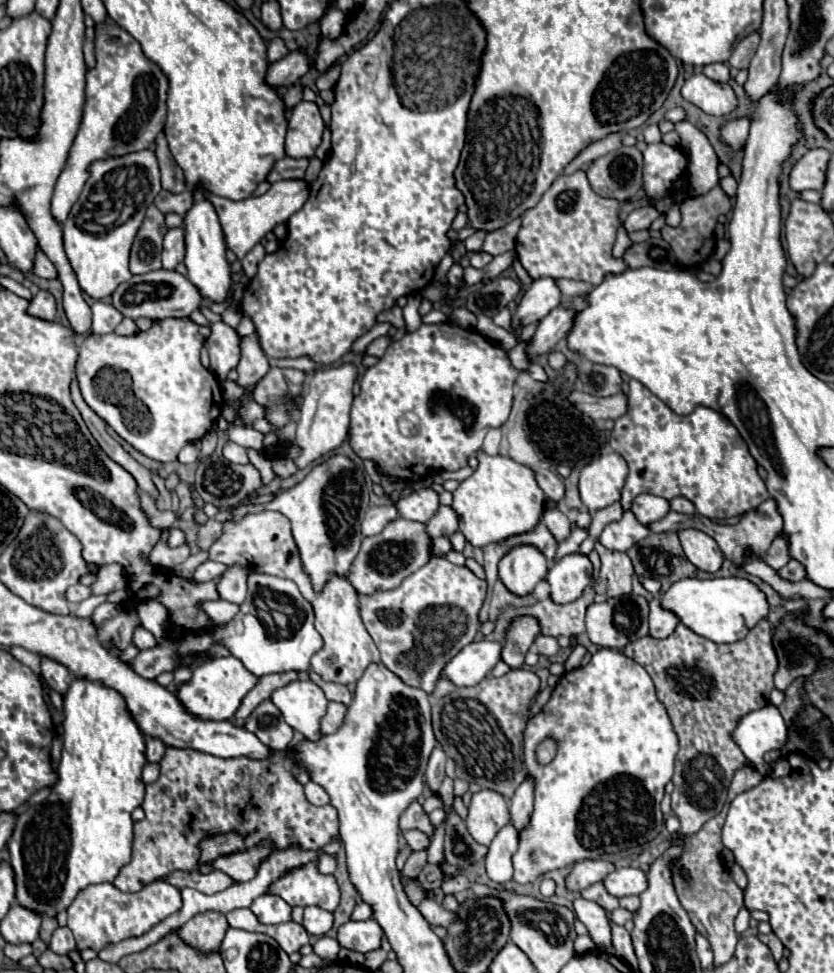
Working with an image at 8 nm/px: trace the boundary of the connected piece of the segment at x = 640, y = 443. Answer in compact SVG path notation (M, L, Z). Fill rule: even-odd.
M635 379L629 381L629 411L615 421L609 445L627 461L629 477L621 493L623 517L609 523L599 537L599 543L607 549L627 551L650 534L631 511L633 499L641 493L661 495L669 501L673 497L685 497L695 505L697 513L709 519L737 517L769 499L747 443L739 439L739 431L721 413L709 407L697 407L691 415L675 415Z

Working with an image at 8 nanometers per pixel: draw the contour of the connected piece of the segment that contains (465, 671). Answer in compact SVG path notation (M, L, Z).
M487 639L469 643L447 663L447 667L443 669L443 677L451 679L457 687L477 685L501 661L501 649L501 643Z

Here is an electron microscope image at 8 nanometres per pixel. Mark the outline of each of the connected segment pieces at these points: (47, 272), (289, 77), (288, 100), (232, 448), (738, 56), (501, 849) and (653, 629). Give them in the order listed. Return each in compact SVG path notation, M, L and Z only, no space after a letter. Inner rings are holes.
M37 247L37 255L35 255L35 263L33 263L33 273L39 275L39 277L45 277L45 279L57 279L57 269L49 261L49 257L45 257L41 247Z
M295 51L295 53L285 55L281 61L273 63L267 69L265 83L271 85L273 89L279 89L281 85L293 85L301 75L307 73L307 69L309 69L307 57L299 51Z
M293 85L293 87L289 87L289 91L283 95L283 103L285 103L285 109L287 111L291 111L299 101L301 101L303 97L301 97L301 87L299 85Z
M227 441L227 443L223 445L223 457L229 459L231 463L239 463L239 465L247 465L247 463L249 463L249 457L247 457L245 447L235 445L233 441Z
M751 33L749 37L741 39L735 49L733 49L733 55L729 57L729 65L735 67L735 69L745 69L753 57L753 53L757 51L757 45L759 45L759 33Z
M509 823L503 827L493 843L489 845L487 853L487 875L495 883L505 883L511 881L513 877L513 855L519 847L519 835L515 827Z
M653 599L649 603L649 607L651 607L651 611L649 611L649 635L655 639L669 637L675 631L679 619L671 611L663 609L659 605L659 599Z

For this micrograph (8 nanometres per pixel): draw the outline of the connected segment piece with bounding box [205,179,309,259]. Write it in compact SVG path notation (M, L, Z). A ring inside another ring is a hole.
M283 179L283 181L273 183L269 191L261 197L247 197L241 201L231 201L231 199L207 193L205 199L213 203L219 215L227 247L239 259L243 259L277 223L285 223L293 213L297 213L305 205L305 201L309 199L309 183L305 179Z

